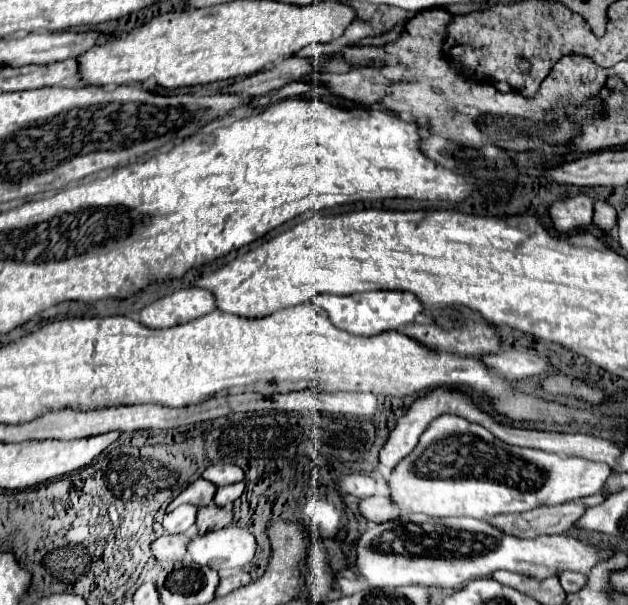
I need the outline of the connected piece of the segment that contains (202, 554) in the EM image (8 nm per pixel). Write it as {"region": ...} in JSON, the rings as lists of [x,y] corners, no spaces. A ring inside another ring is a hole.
{"region":[[[230,524],[222,530],[196,534],[188,542],[188,556],[200,566],[210,566],[216,570],[222,568],[242,568],[252,560],[256,552],[254,536],[236,524]]]}

